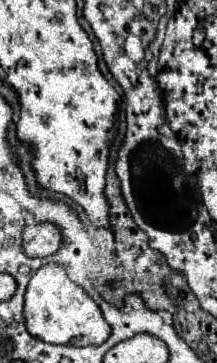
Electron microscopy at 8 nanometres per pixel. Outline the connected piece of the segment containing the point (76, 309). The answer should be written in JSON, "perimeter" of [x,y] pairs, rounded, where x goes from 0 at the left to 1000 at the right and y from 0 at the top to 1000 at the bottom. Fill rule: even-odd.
{"perimeter":[[[267,727],[194,733],[129,777],[111,810],[111,882],[120,882],[120,909],[157,931],[203,937],[221,948],[286,948],[286,953],[470,948],[498,937],[516,915],[452,837],[359,782],[341,782],[304,760],[295,738]]]}

